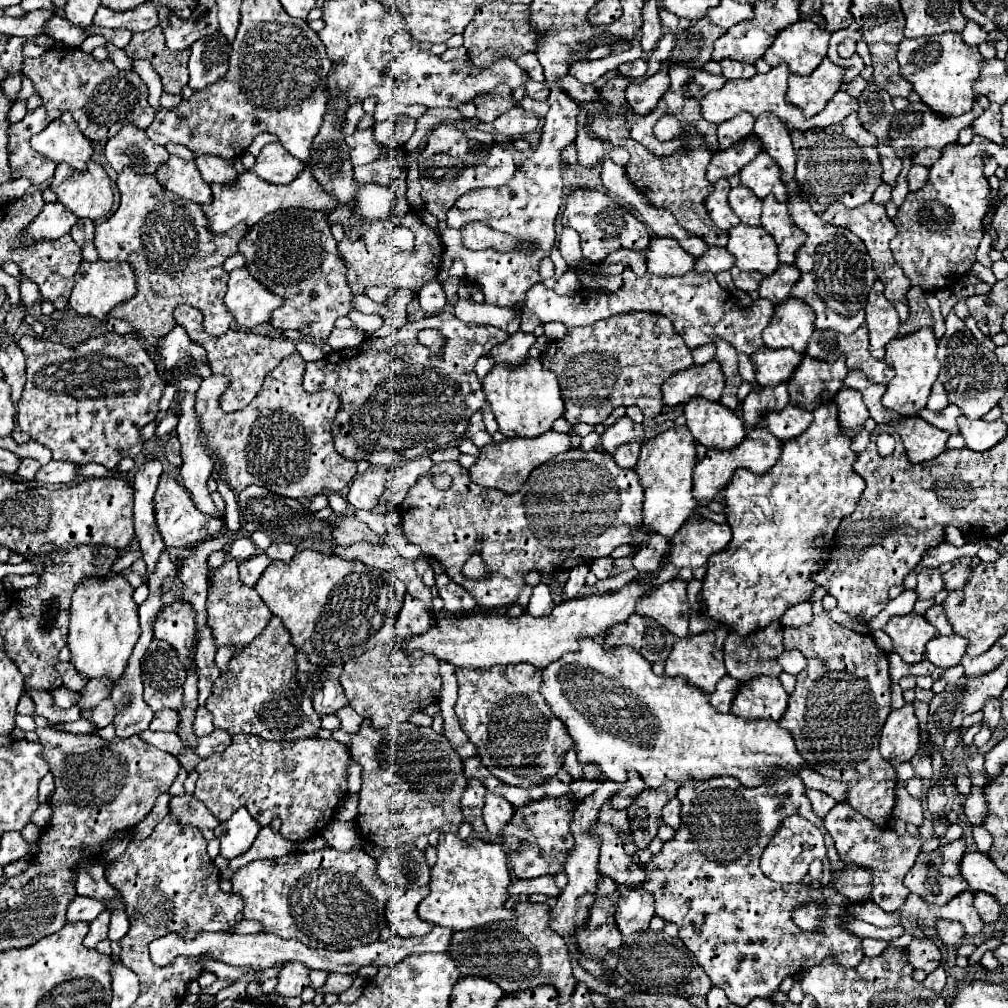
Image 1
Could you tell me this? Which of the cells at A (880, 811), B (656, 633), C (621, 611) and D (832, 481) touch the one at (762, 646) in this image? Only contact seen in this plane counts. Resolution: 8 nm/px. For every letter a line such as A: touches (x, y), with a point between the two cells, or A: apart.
A: touches (782, 639)
B: apart
C: apart
D: touches (753, 630)

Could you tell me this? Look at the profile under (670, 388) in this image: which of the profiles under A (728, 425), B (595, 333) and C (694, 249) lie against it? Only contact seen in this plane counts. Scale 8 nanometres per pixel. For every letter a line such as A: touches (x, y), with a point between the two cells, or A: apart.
A: touches (702, 398)
B: touches (666, 378)
C: apart

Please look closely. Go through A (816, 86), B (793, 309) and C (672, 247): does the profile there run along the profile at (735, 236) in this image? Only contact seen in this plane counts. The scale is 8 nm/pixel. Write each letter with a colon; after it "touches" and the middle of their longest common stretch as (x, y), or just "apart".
A: apart
B: apart
C: apart

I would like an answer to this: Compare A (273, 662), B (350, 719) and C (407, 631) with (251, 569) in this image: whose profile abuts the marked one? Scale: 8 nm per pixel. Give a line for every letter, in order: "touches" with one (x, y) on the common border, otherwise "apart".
A: apart
B: apart
C: apart

